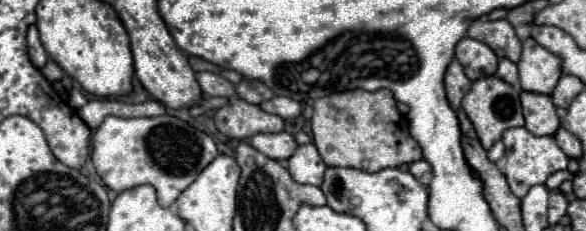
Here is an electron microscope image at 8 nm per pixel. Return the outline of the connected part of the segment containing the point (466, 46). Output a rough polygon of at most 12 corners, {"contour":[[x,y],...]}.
{"contour":[[463,37],[455,57],[471,81],[495,75],[497,55]]}

